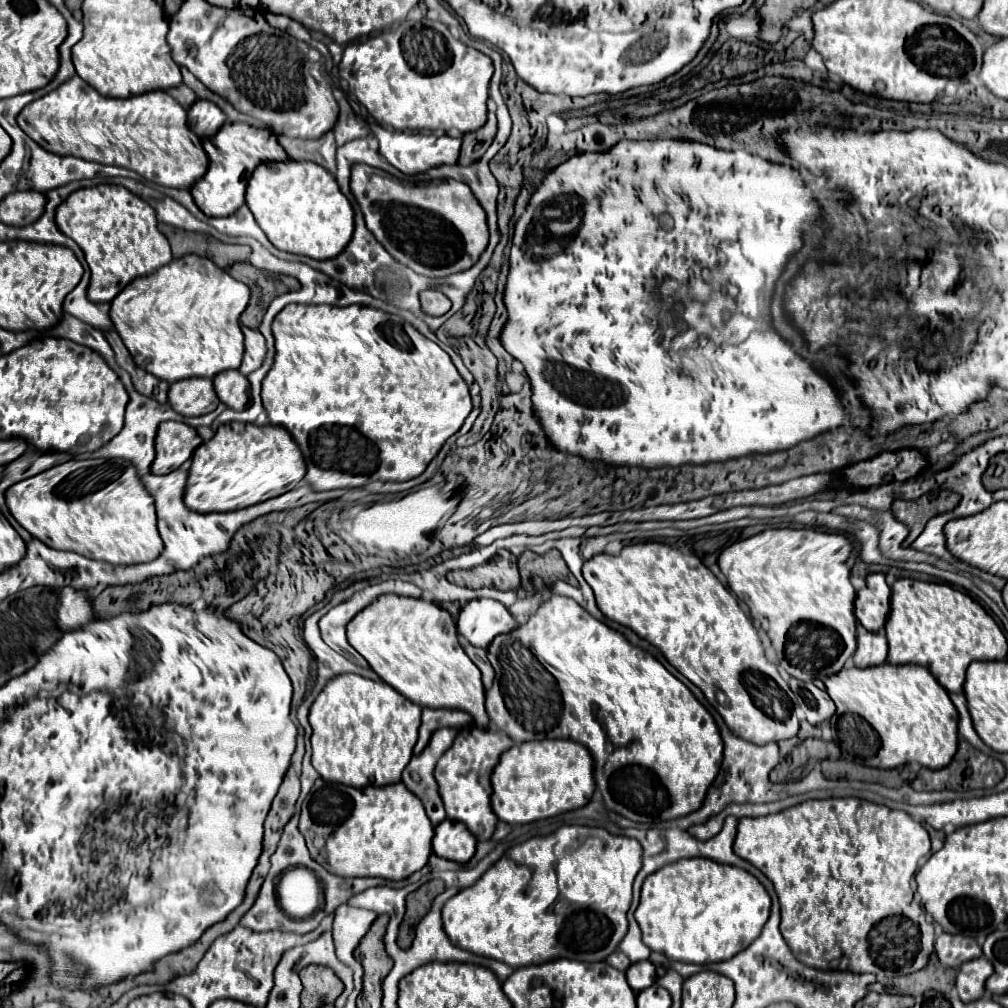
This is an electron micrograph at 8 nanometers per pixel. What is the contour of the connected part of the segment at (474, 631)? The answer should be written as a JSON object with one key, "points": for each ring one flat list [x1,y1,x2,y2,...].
{"points":[[477,598,467,602,461,608,457,620,457,632,473,646,481,648,487,648,497,634,509,632,515,626,517,624,511,618,509,610,497,600,489,598]]}

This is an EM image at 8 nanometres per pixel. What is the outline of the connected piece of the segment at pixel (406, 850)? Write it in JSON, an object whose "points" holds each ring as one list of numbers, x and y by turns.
{"points":[[319,778,301,804,299,832,305,836,311,858,335,876,379,876,387,880,403,880,425,866,431,854,433,824,429,822,419,798,411,794,403,782,387,784,383,788,353,788,345,784,325,782,323,778]]}

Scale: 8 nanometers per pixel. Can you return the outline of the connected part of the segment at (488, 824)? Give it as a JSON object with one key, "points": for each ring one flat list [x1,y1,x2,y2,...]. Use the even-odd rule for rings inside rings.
{"points":[[465,726,459,730,451,748,435,764,435,780,439,784,439,794,445,806,445,814,451,820,463,822,477,840,489,840,495,830,497,816,491,810,491,770,497,764,501,752,511,748,513,740,501,730,481,730,477,726],[485,774,487,774,487,794,485,794]]}

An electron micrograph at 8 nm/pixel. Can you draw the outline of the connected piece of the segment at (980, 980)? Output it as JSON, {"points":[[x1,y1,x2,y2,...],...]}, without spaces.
{"points":[[981,956,961,966,957,974,957,992,963,1002,975,1002,985,996,985,982,993,974,993,964]]}

